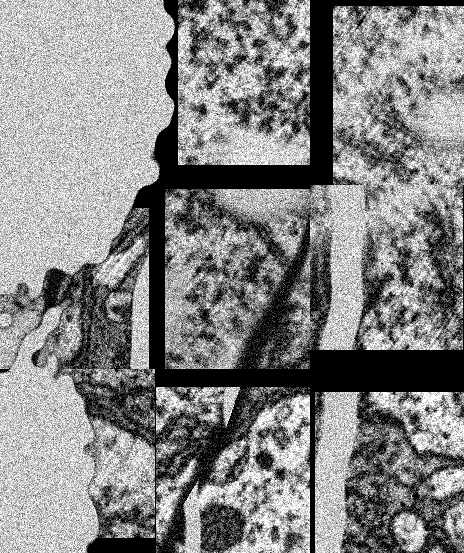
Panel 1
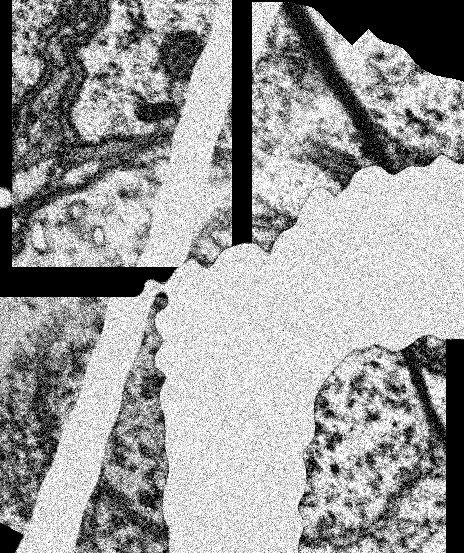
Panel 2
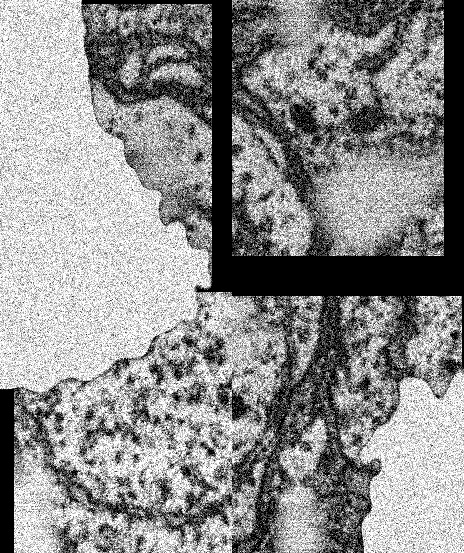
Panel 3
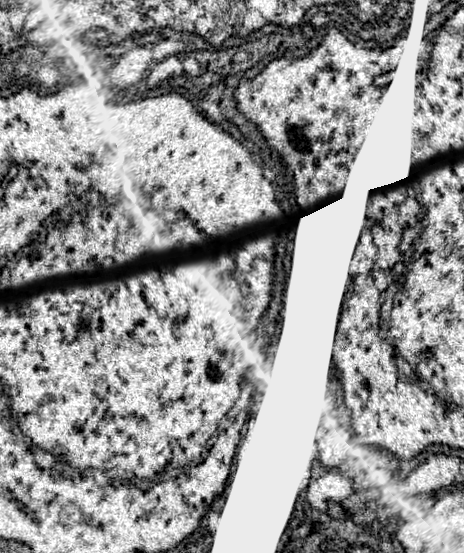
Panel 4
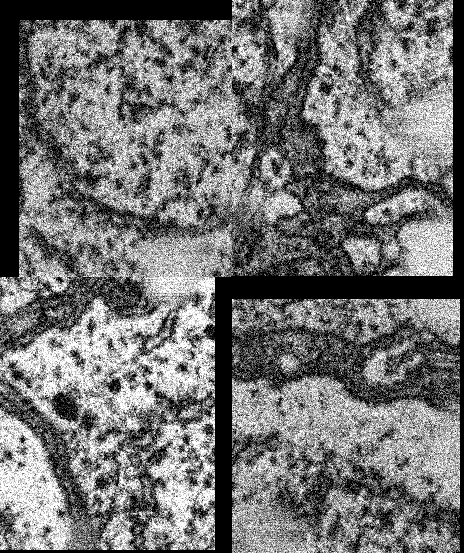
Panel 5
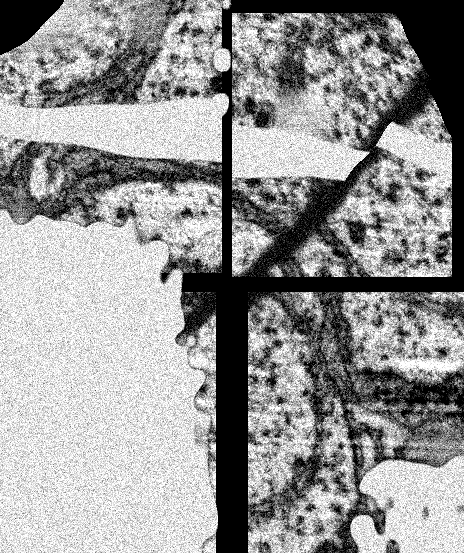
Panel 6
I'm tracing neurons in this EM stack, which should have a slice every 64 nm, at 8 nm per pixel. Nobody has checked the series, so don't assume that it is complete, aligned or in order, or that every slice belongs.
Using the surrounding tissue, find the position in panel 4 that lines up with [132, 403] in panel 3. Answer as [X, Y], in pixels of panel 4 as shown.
[95, 371]

